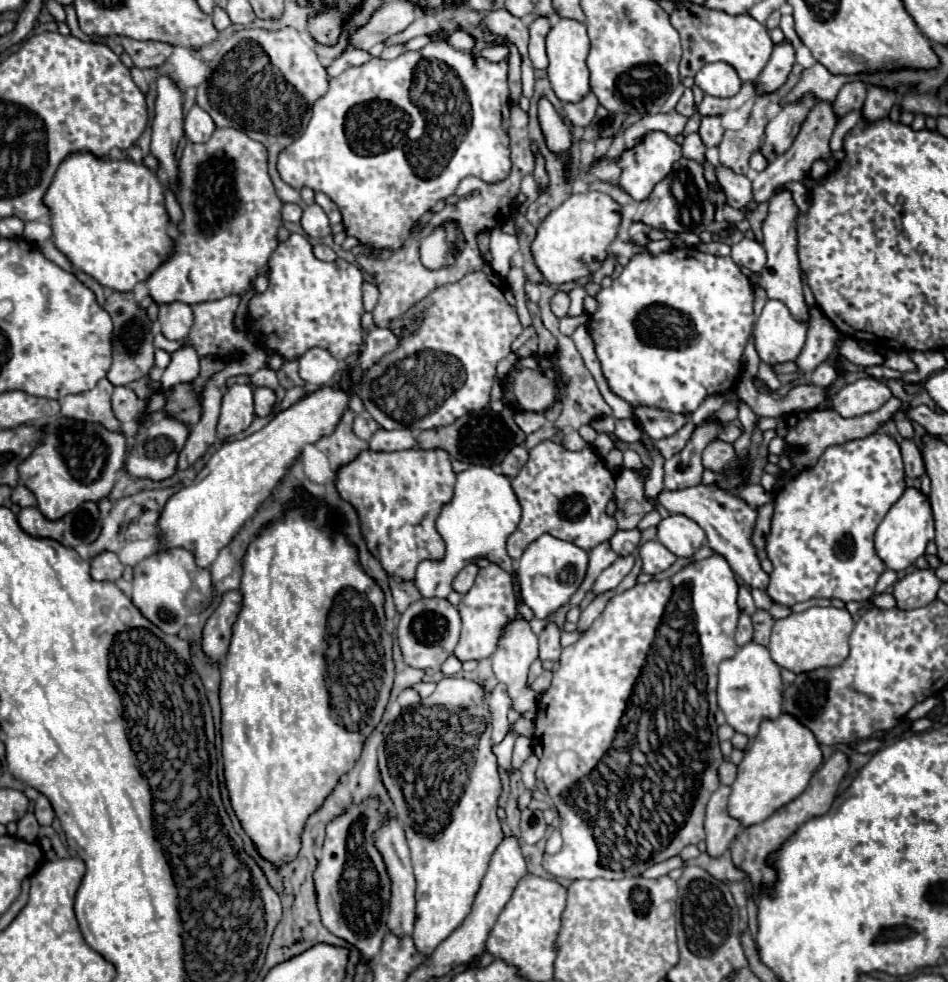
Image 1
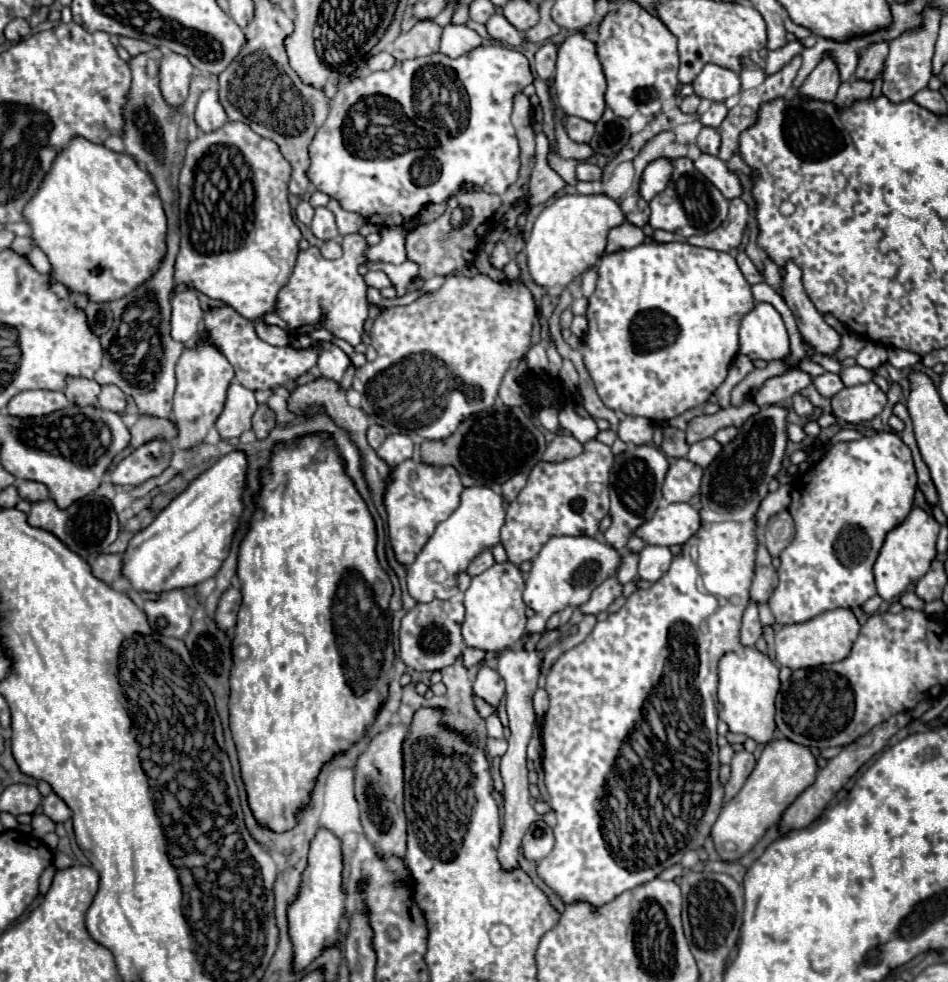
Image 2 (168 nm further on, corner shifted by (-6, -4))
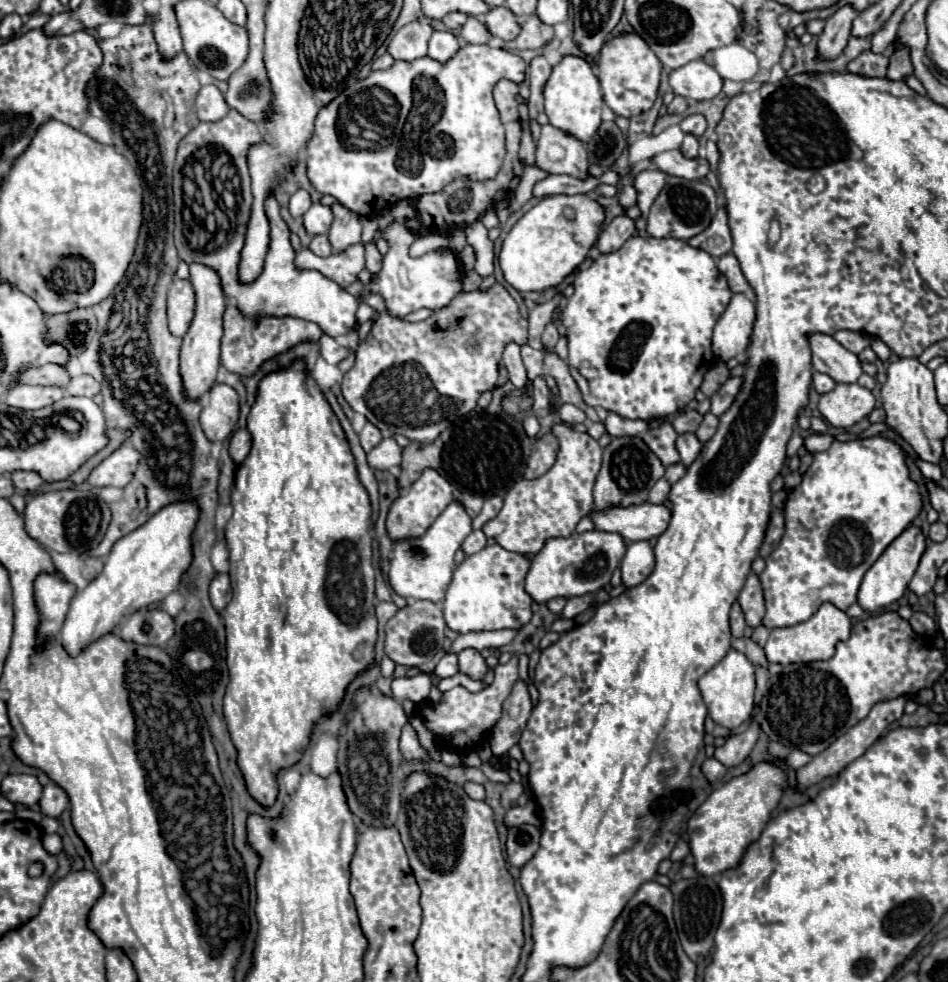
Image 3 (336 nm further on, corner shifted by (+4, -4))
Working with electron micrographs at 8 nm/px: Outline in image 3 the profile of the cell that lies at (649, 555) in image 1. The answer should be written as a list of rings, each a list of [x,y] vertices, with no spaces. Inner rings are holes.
[[[632,542],[622,560],[622,582],[632,588],[642,584],[654,570],[654,548],[650,542]]]

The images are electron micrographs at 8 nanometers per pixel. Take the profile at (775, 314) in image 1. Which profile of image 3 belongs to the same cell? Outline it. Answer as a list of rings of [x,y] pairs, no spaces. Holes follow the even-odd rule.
[[[734,294],[726,312],[714,326],[712,350],[728,362],[746,352],[750,344],[750,332],[754,328],[754,302],[746,294]]]

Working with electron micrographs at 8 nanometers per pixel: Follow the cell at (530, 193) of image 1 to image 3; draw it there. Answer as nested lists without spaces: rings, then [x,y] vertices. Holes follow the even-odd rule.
[[[470,16],[468,22],[462,26],[460,36],[470,44],[488,44],[494,38],[494,36],[490,36],[490,32],[486,32],[486,26],[480,20],[476,20],[474,16]]]

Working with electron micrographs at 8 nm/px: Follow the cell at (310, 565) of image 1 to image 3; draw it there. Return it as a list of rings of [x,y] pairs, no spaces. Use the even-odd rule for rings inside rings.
[[[296,362],[284,372],[274,372],[260,382],[256,404],[248,416],[248,430],[252,434],[252,450],[246,460],[236,470],[236,484],[232,488],[232,508],[234,514],[226,524],[226,544],[230,552],[230,582],[232,582],[232,600],[222,612],[226,624],[226,664],[230,672],[230,682],[224,694],[224,718],[228,724],[230,738],[238,750],[238,768],[246,780],[250,796],[270,808],[278,798],[278,772],[290,768],[302,758],[302,752],[310,744],[312,728],[320,722],[322,716],[336,712],[342,706],[346,688],[350,682],[368,670],[374,664],[374,644],[378,638],[378,620],[374,614],[376,594],[374,594],[374,568],[372,568],[372,538],[370,538],[370,500],[368,492],[358,480],[354,456],[344,438],[344,430],[334,416],[332,408],[324,400],[318,384],[306,372],[302,362]]]

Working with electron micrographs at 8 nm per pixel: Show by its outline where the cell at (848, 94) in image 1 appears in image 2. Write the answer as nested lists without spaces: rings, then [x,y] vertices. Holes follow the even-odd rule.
[[[888,42],[870,44],[858,58],[856,76],[868,76],[868,80],[874,80],[882,70],[886,56],[888,56]]]

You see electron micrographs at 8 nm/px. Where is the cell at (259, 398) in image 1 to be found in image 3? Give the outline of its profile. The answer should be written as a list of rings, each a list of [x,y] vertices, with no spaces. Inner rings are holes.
[[[238,428],[230,440],[230,456],[236,464],[240,464],[248,452],[252,448],[252,440],[250,440],[250,432],[248,428]]]

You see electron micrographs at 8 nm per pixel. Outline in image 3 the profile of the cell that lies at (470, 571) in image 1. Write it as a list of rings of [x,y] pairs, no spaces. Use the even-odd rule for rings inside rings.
[[[474,530],[474,532],[464,540],[462,550],[464,550],[466,556],[470,556],[470,554],[474,554],[474,552],[480,552],[484,546],[486,546],[486,536],[484,536],[484,532],[482,532],[482,530]]]

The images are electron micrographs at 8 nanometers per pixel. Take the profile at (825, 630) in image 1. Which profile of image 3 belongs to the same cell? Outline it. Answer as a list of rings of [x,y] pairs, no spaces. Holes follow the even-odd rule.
[[[826,602],[810,620],[800,622],[796,626],[788,626],[788,628],[774,628],[764,646],[764,652],[768,662],[778,662],[778,664],[792,664],[792,662],[808,664],[814,660],[828,660],[830,656],[834,656],[836,644],[850,636],[850,628],[852,628],[852,622],[846,616],[846,612]]]

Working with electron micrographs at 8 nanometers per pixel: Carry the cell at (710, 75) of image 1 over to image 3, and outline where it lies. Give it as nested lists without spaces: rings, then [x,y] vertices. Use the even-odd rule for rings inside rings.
[[[692,60],[670,72],[674,94],[694,100],[712,100],[722,92],[724,78],[704,60]]]

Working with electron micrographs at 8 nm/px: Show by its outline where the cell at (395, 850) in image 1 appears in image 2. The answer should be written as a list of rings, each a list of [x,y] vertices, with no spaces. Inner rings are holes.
[[[390,724],[386,730],[378,732],[366,746],[366,750],[358,756],[358,762],[356,762],[356,768],[354,768],[354,778],[356,778],[356,802],[358,802],[358,808],[360,808],[360,820],[362,820],[362,826],[364,826],[364,834],[368,836],[368,840],[372,842],[374,846],[374,852],[376,848],[380,848],[380,852],[396,852],[396,856],[406,856],[406,816],[404,816],[404,758],[402,758],[402,746],[404,746],[404,740],[406,740],[406,734],[408,734],[408,726],[404,724]]]

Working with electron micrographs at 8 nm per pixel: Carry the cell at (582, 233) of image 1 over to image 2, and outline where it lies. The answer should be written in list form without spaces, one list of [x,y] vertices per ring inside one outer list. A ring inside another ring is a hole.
[[[598,194],[598,196],[560,196],[550,206],[546,206],[540,216],[536,218],[530,236],[526,238],[526,262],[532,280],[538,286],[568,286],[574,276],[584,272],[586,268],[594,266],[606,248],[608,230],[620,226],[626,220],[624,212],[620,210],[618,202]]]

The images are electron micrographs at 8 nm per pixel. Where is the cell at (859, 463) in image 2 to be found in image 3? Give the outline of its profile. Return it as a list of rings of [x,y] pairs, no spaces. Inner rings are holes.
[[[880,436],[848,442],[834,440],[826,452],[818,452],[814,456],[802,482],[788,492],[788,500],[784,504],[786,532],[778,548],[766,558],[766,570],[760,574],[766,598],[766,616],[762,624],[772,630],[806,622],[824,602],[830,602],[840,610],[848,610],[848,606],[856,602],[866,570],[918,516],[920,508],[922,496],[918,492],[918,484],[910,480],[906,458],[896,442]]]

